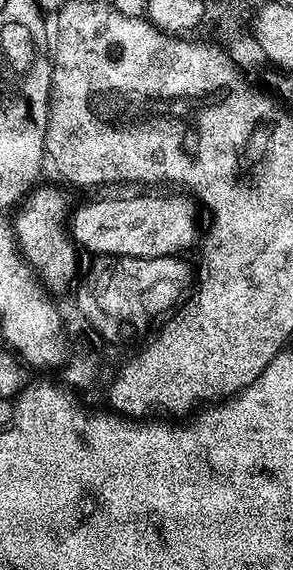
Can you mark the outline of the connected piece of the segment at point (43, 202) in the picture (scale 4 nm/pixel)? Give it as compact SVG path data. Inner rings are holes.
M40 186L33 191L18 210L18 213L20 212L19 227L17 226L18 242L23 255L35 267L39 275L52 288L53 286L63 287L76 278L75 251L77 252L77 247L65 230L64 224L63 227L59 224L59 218L63 215L62 197L53 188L45 186Z

